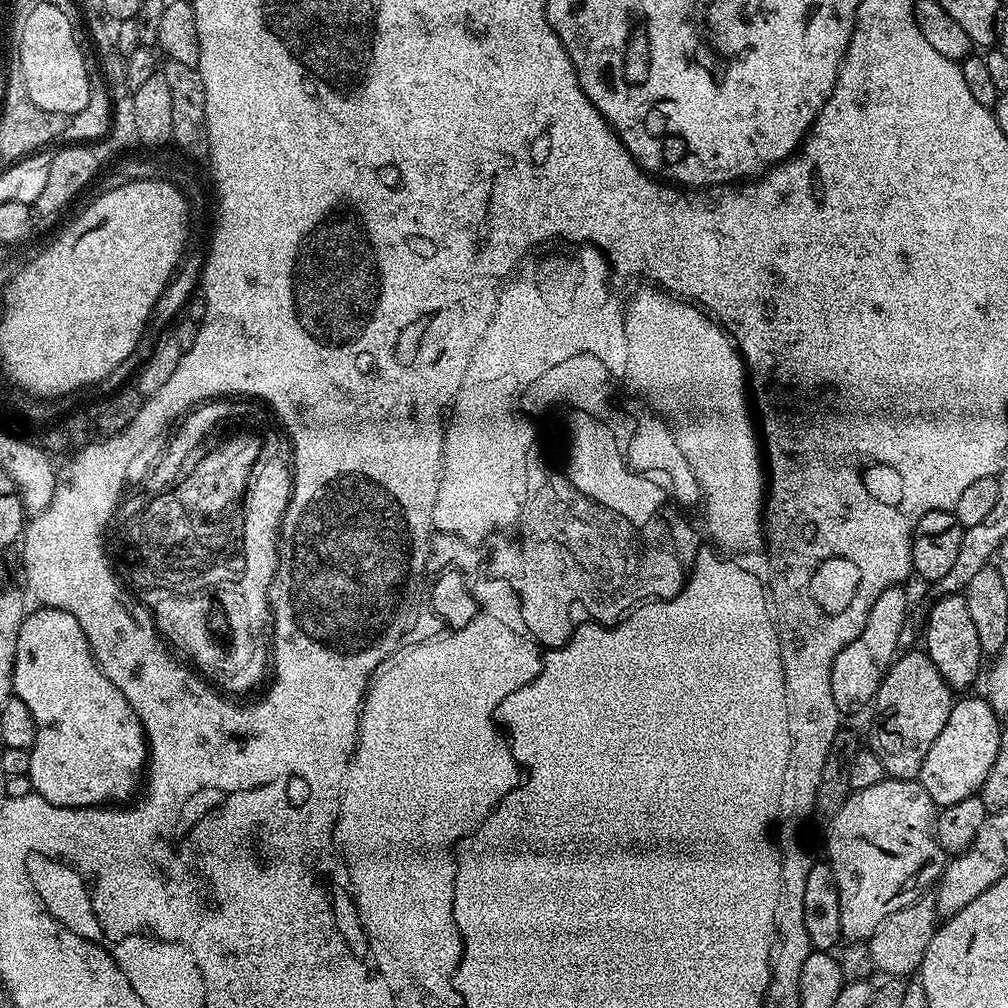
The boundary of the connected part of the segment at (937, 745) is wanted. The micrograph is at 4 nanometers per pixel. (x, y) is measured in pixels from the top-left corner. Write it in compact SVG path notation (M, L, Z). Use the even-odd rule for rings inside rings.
M983 695L968 696L953 703L950 718L946 718L942 734L934 738L934 746L930 746L918 777L926 794L930 794L936 805L940 808L954 806L954 802L962 802L962 798L979 793L986 782L986 774L990 774L990 766L994 766L1001 727L1001 717Z

